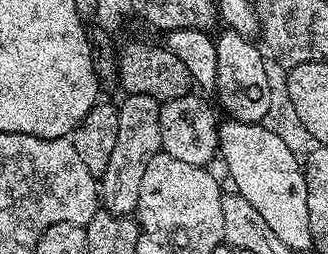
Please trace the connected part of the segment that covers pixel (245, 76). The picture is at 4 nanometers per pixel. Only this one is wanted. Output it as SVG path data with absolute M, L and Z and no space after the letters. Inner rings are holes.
M227 28L222 32L223 34L217 35L216 38L216 97L222 101L223 108L230 113L227 115L233 121L261 123L265 119L262 117L270 110L270 74L266 71L267 59L257 41L238 35Z

